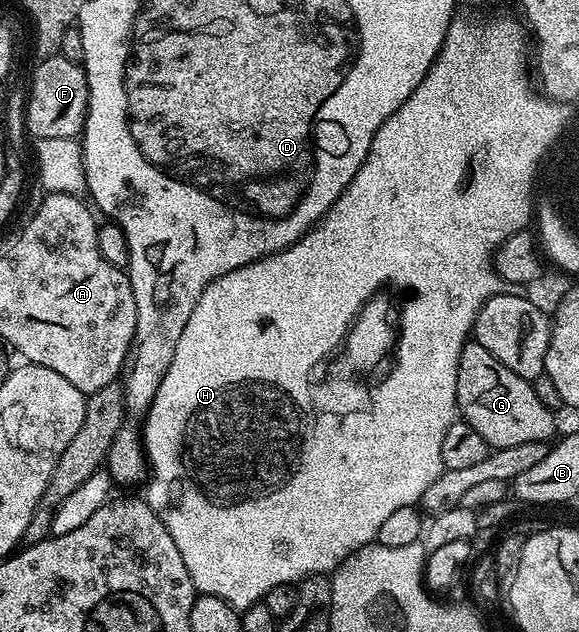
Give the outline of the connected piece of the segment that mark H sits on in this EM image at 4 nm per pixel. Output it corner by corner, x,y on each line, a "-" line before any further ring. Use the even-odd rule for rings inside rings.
461,18
451,20
448,34
444,38
438,57
428,70
428,74
424,74
420,86
416,86
416,90
412,90
412,94
403,102
400,110
393,112
384,122
384,126
380,126
380,130
376,130
376,134
372,138
372,146
368,150
360,170
356,170
352,182
348,182
348,186
330,207
330,211
323,214
321,220
292,246
288,246
282,252
275,252
273,256
265,256
262,260
252,262
248,266
240,266
228,274
216,278
202,291
200,302
196,302
196,310
192,310
192,318
188,318
188,326
184,326
184,334
180,334
180,342
176,342
176,354
172,354
172,366
168,366
168,370
160,382
160,390
156,390
156,398
152,398
152,406
146,411
140,424
142,447
146,450
148,461
148,483
145,485
147,488
144,499
150,505
150,509
162,519
168,534
172,534
173,541
176,542
177,549
180,550
181,557
184,559
184,564
188,566
189,577
192,578
197,593
218,597
222,601
228,602
228,606
245,610
254,604
265,601
268,590
272,590
272,586
297,585
308,576
333,573
334,569
339,568
353,552
360,550
366,544
375,543
380,526
396,510
417,505
421,501
424,490
428,490
429,484
436,482
436,478
440,478
440,474
444,470
442,466
444,434
448,434
448,430
454,425
458,411
456,378
460,366
460,350
471,339
474,323
484,302
488,302
488,298
497,296
499,292
503,291
504,282
494,273
492,263
494,251
509,236
526,228
522,220
528,207
529,168
534,160
538,160
537,151
546,149
548,137
554,136
554,132
562,120
562,116
553,106
540,103
538,96
530,96
530,88
524,87
522,57
528,52
528,40
524,35
523,25
517,19
515,20
498,20
495,24
477,24
474,20
461,20
-
385,284
391,284
392,287
399,288
402,292
378,292
-
376,356
382,356
386,360
383,366
376,363

